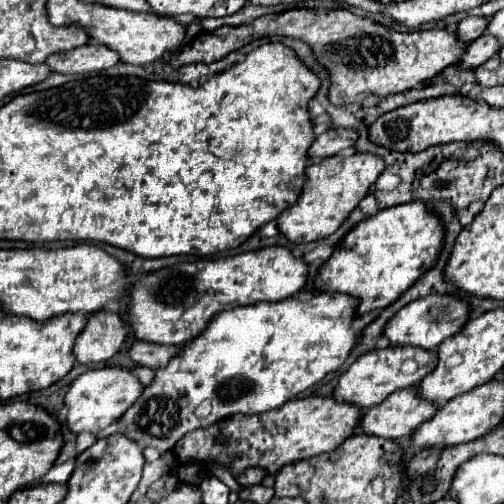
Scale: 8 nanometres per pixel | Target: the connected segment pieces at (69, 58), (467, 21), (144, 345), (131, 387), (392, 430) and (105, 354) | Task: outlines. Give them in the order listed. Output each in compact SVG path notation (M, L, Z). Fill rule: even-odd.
M84 44L80 48L74 48L72 52L56 52L46 58L46 64L52 72L60 74L78 74L78 72L94 72L94 70L106 70L114 66L120 58L116 52L108 50L102 44Z
M464 18L460 20L458 24L458 30L456 30L456 38L464 44L468 42L474 42L484 30L486 30L486 18Z
M134 342L128 350L128 356L140 366L156 368L160 364L164 366L174 356L176 350L178 346L158 346L158 344L148 344L148 342Z
M98 368L98 370L88 370L80 374L70 384L70 390L64 398L64 404L68 408L68 418L66 418L68 430L72 434L102 432L136 402L142 388L144 386L128 370L122 370L122 368Z
M416 386L392 392L382 404L368 408L358 422L358 430L368 436L396 440L412 434L424 420L432 418L436 406L416 396Z
M98 310L90 314L86 326L76 338L74 356L80 364L98 364L112 358L128 336L120 316L110 310Z

